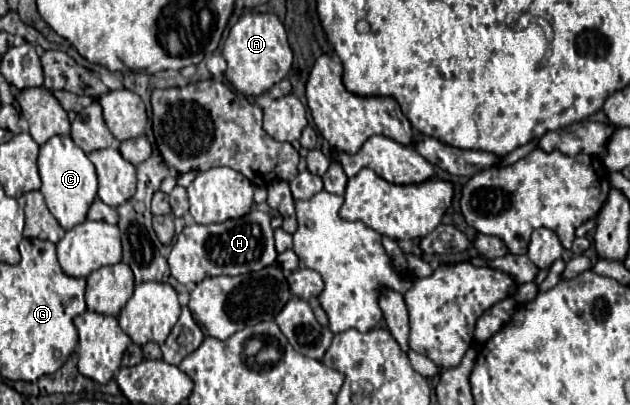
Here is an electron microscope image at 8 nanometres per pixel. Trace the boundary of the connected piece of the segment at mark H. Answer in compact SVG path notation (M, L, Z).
M253 208L249 214L235 220L225 220L221 224L185 226L169 254L171 276L181 284L191 286L207 276L239 276L271 266L277 258L277 250L273 242L273 228L269 222L271 214Z

